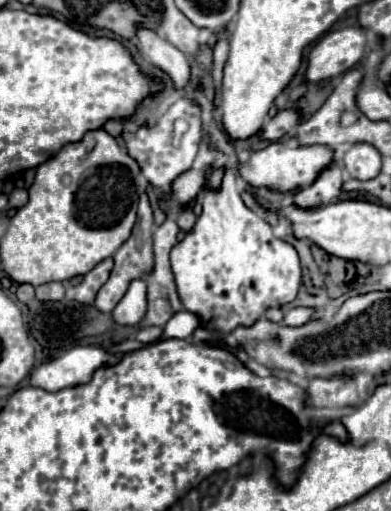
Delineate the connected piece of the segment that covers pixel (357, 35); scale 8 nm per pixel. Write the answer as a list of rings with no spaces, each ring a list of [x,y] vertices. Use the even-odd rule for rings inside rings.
[[[346,27],[326,33],[308,55],[306,81],[322,81],[352,69],[366,49],[364,27]]]

